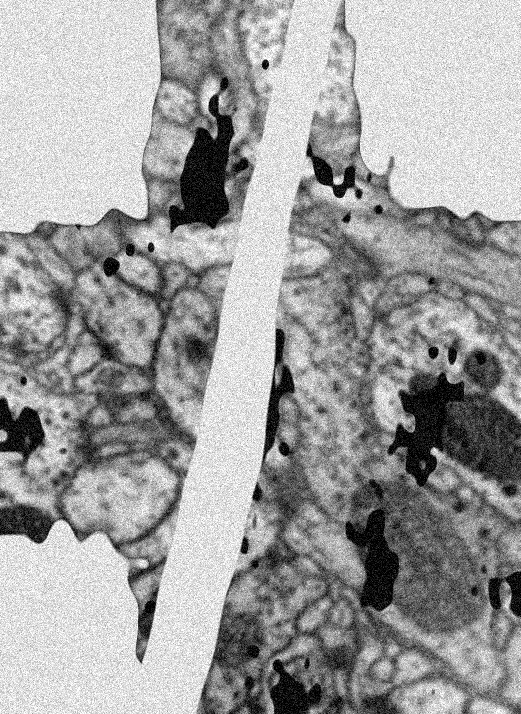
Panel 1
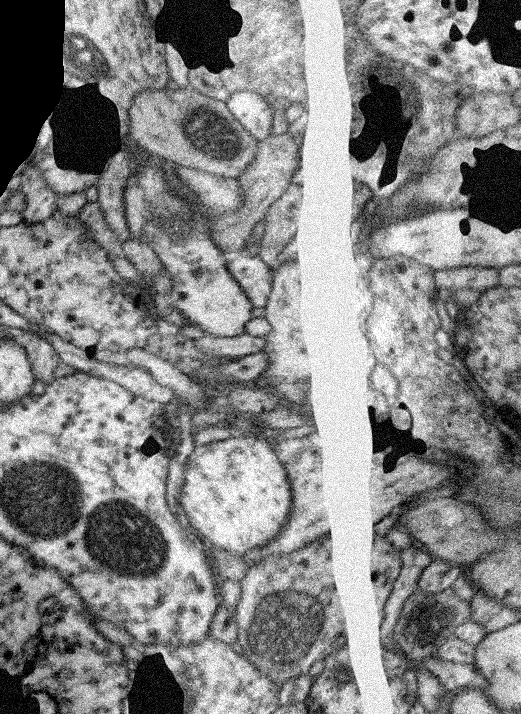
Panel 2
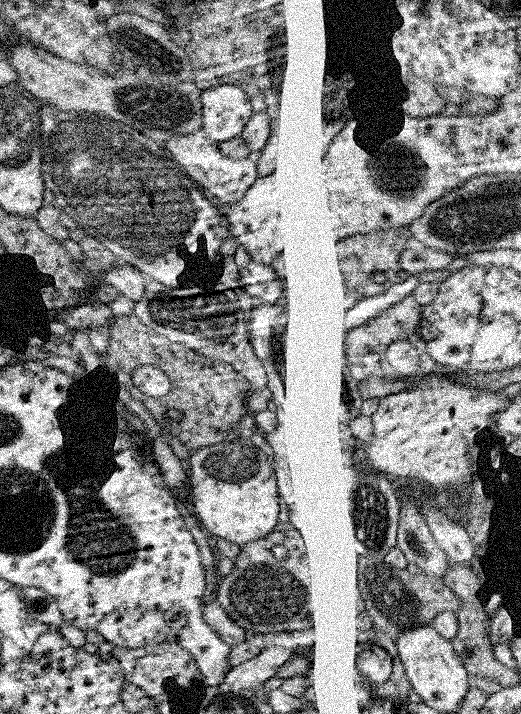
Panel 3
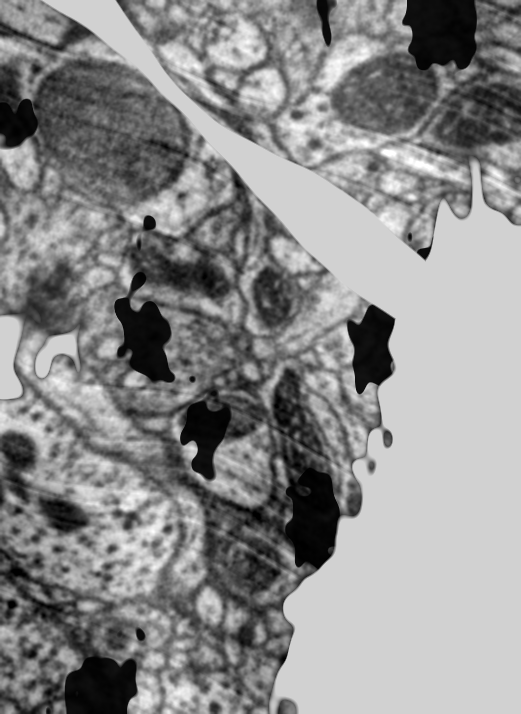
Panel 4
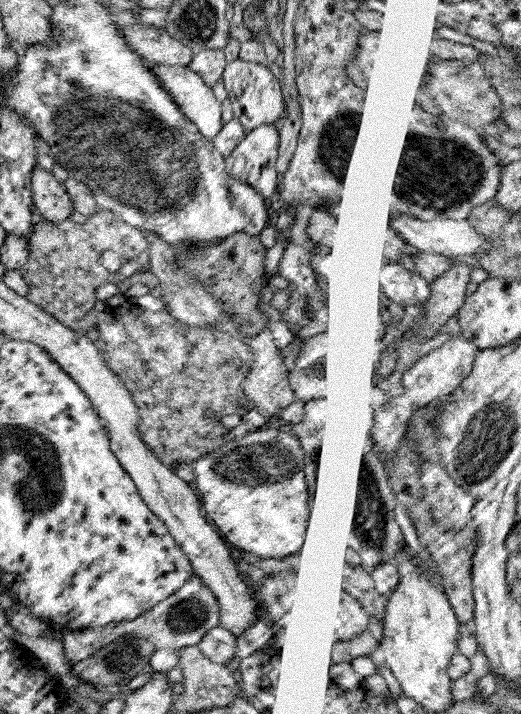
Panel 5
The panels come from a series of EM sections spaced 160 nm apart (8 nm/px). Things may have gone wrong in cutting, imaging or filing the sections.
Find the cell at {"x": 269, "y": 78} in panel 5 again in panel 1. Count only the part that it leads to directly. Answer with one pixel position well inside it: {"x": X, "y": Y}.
{"x": 176, "y": 102}

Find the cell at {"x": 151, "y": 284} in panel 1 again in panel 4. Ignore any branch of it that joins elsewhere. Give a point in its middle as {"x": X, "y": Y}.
{"x": 294, "y": 258}

